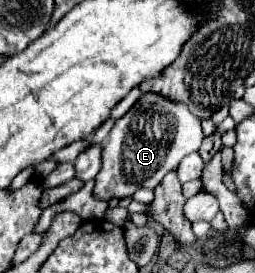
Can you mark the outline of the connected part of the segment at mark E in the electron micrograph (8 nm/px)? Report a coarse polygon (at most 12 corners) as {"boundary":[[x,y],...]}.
{"boundary":[[143,93],[109,133],[97,199],[155,189],[199,151],[201,119]]}

